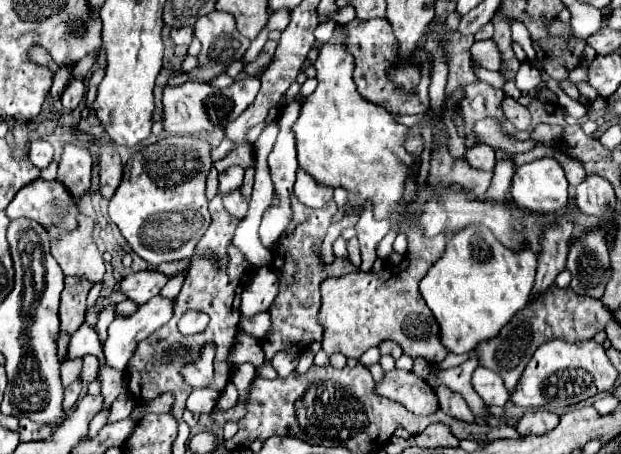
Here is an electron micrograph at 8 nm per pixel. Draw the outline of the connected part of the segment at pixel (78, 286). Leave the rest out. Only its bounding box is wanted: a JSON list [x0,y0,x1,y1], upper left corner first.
[59,278,93,358]

